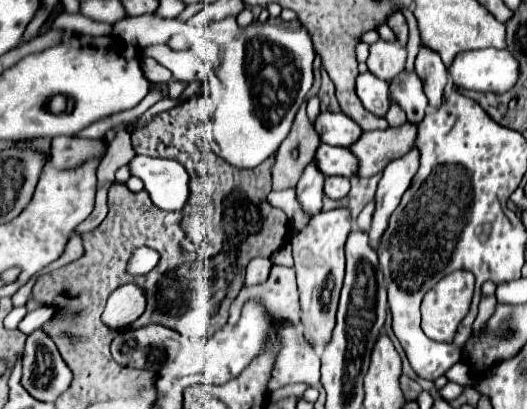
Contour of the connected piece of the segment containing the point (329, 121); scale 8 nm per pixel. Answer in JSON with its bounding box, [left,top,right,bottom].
[315,112,363,146]

